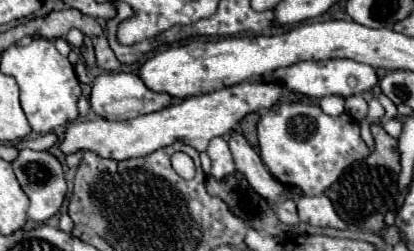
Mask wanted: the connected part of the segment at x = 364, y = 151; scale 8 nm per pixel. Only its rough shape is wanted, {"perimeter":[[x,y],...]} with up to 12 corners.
{"perimeter":[[281,103],[257,123],[271,175],[325,193],[371,153],[351,115]]}

